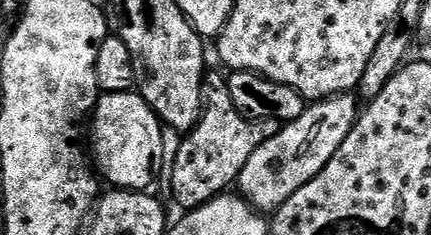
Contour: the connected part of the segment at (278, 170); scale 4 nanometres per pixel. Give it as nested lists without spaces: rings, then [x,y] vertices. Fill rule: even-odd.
[[[352,94],[332,95],[329,99],[310,102],[300,117],[284,124],[263,145],[259,145],[255,153],[251,153],[251,158],[247,165],[243,165],[243,173],[239,173],[235,184],[241,198],[262,213],[276,213],[292,195],[303,189],[303,185],[307,185],[307,181],[314,179],[325,168],[331,157],[335,157],[339,145],[347,141],[351,129],[357,124],[358,114],[359,103]]]

